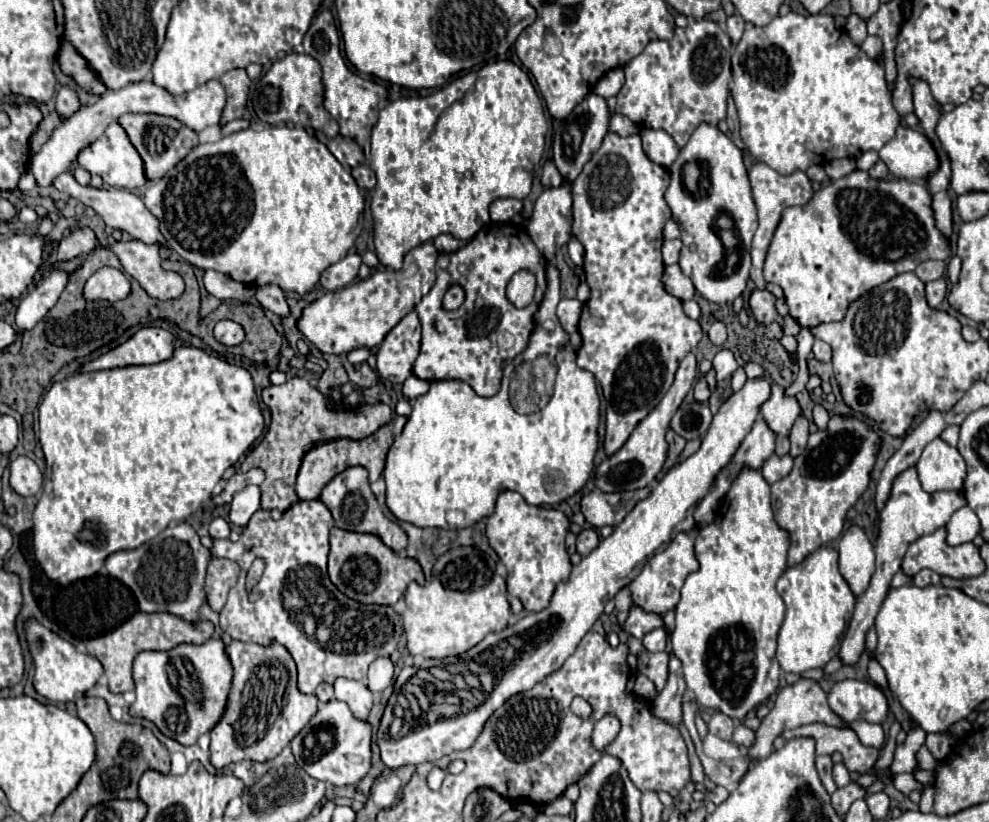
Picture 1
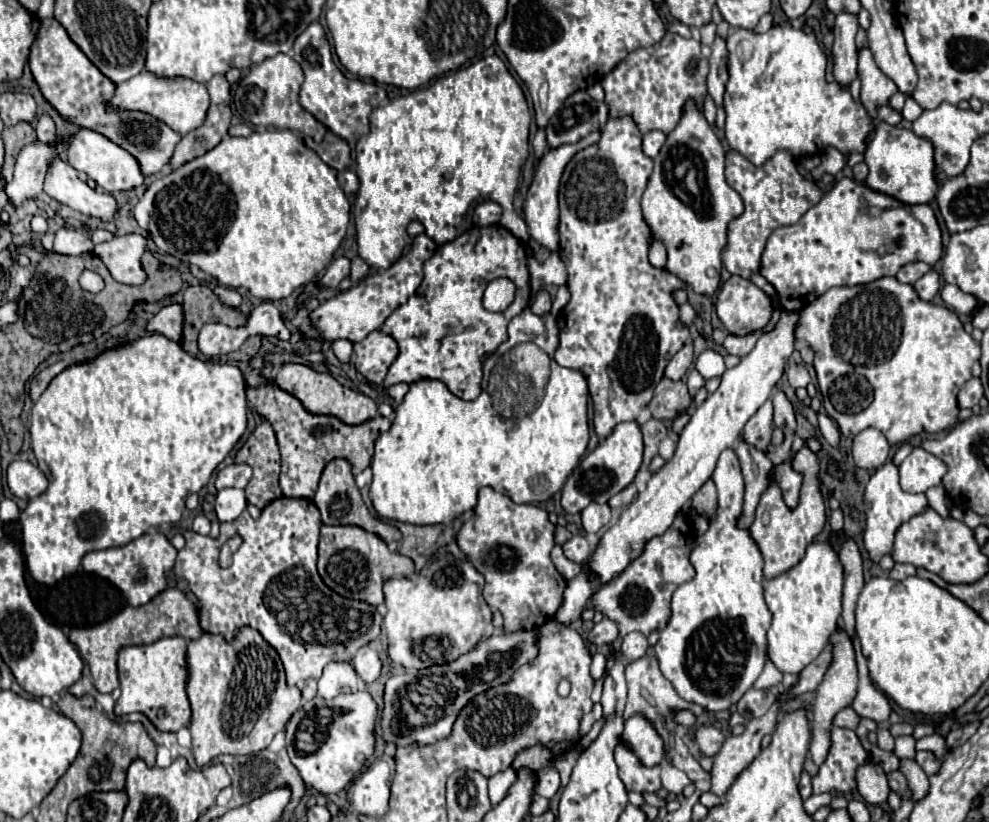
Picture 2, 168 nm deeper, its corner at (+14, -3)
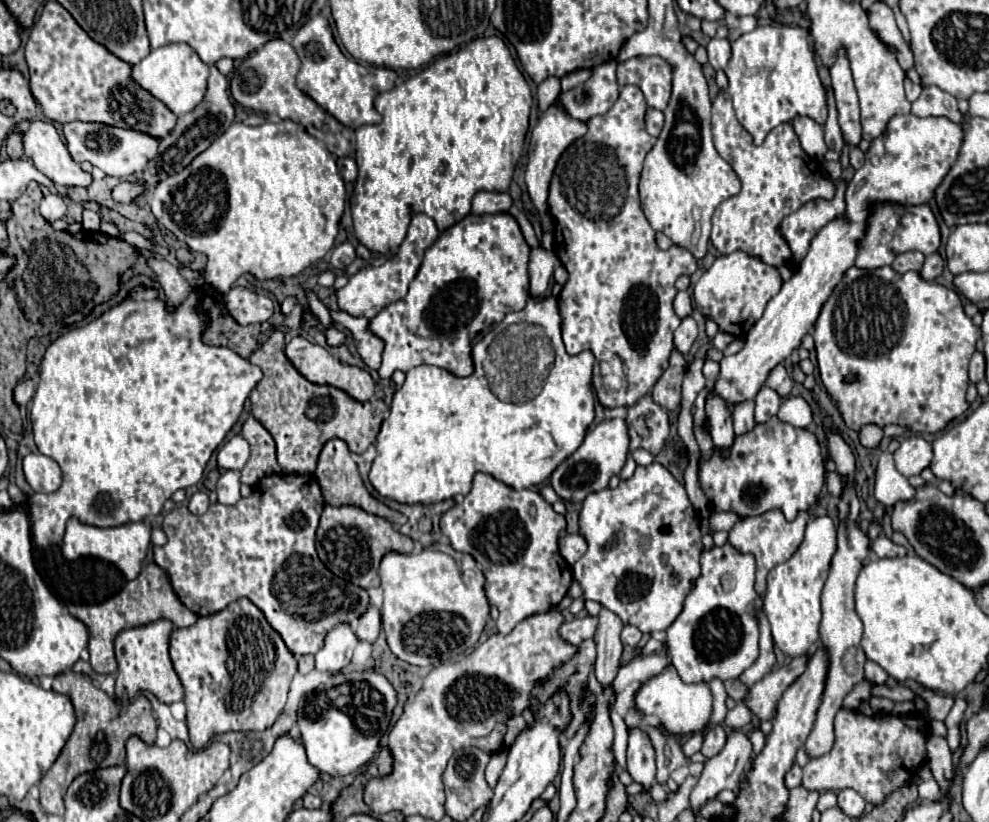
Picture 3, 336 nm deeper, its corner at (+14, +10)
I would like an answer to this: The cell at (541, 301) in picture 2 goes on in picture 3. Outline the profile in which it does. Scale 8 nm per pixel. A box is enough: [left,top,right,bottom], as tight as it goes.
[528,247,560,297]

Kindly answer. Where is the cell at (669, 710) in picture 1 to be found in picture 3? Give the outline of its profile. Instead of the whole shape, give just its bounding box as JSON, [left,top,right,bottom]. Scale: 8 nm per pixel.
[628,727,656,791]

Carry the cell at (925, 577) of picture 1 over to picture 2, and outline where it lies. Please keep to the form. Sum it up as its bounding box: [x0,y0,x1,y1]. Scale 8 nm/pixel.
[888,564,916,580]

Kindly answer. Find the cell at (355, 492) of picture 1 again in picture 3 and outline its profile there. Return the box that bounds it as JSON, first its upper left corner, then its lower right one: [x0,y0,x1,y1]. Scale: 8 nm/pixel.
[316,439,406,525]

